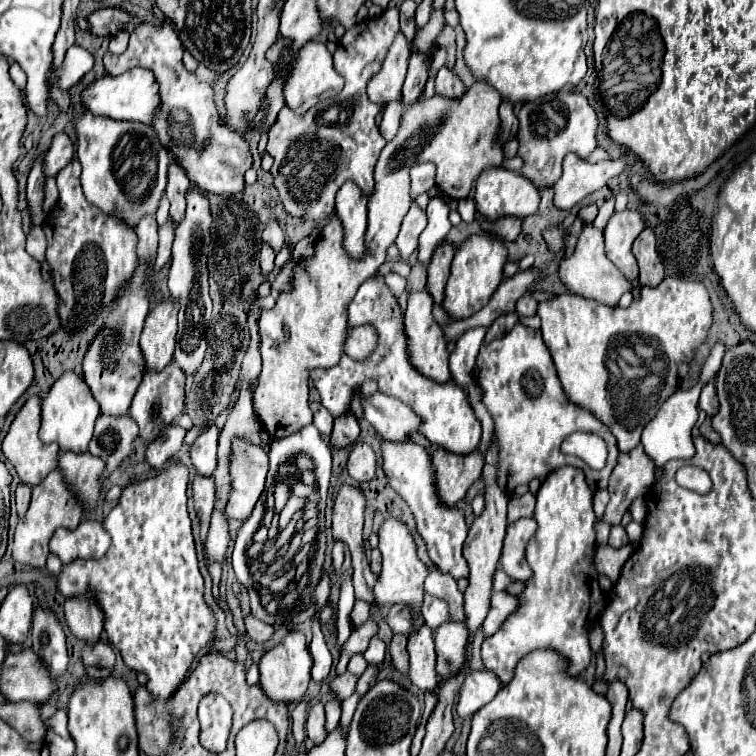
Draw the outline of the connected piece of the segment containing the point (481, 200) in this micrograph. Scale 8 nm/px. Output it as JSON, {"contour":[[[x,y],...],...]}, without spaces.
{"contour":[[[490,167],[490,169],[484,169],[476,181],[476,209],[478,213],[494,223],[498,221],[500,217],[508,217],[508,215],[514,215],[514,217],[528,217],[532,213],[536,213],[538,209],[538,203],[540,203],[540,193],[538,189],[526,179],[522,177],[520,173],[516,171],[508,171],[504,167]]]}

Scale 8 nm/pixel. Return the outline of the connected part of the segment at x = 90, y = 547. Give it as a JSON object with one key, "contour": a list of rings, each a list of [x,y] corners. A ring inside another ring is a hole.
{"contour":[[[98,519],[82,521],[76,529],[60,527],[50,539],[50,553],[64,565],[76,559],[98,559],[106,555],[110,547],[110,533]]]}

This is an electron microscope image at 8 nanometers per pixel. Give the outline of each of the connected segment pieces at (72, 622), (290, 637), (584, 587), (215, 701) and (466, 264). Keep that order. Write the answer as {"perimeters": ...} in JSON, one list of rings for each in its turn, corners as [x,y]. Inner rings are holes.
{"perimeters":[[[[72,597],[64,603],[66,623],[80,641],[94,645],[100,641],[102,633],[102,611],[100,607],[86,597]]],[[[290,631],[282,643],[278,643],[274,649],[266,651],[260,659],[260,687],[264,695],[276,703],[290,703],[300,701],[308,689],[310,683],[310,669],[312,669],[312,655],[308,653],[308,643],[304,633]]],[[[560,467],[558,471],[552,471],[548,479],[542,483],[538,495],[536,495],[536,511],[534,519],[538,523],[538,529],[534,537],[526,545],[526,559],[532,569],[532,577],[524,583],[524,591],[518,595],[518,607],[514,613],[508,615],[508,619],[502,623],[502,627],[492,635],[486,637],[482,643],[482,661],[488,671],[492,671],[502,685],[506,685],[512,675],[516,663],[528,655],[534,649],[552,649],[560,653],[568,665],[566,673],[568,675],[578,675],[584,671],[590,663],[592,649],[588,641],[590,625],[596,623],[604,611],[608,595],[600,588],[598,578],[594,578],[595,591],[592,587],[592,557],[596,553],[596,531],[594,531],[594,509],[592,509],[592,491],[584,479],[584,471],[576,467]]],[[[204,695],[198,707],[200,743],[208,751],[224,751],[232,729],[232,707],[220,695]]],[[[472,235],[456,249],[456,255],[452,261],[452,273],[446,283],[446,295],[442,301],[442,307],[450,315],[450,319],[472,317],[488,303],[490,295],[496,291],[496,287],[502,281],[502,269],[504,269],[506,257],[508,257],[508,251],[504,243],[488,235]]]]}

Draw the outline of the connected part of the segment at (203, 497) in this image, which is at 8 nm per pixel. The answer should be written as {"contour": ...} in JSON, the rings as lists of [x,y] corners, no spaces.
{"contour":[[[196,475],[192,483],[194,491],[194,507],[200,517],[200,538],[204,543],[209,530],[210,515],[214,509],[214,479],[212,477],[202,477]]]}

